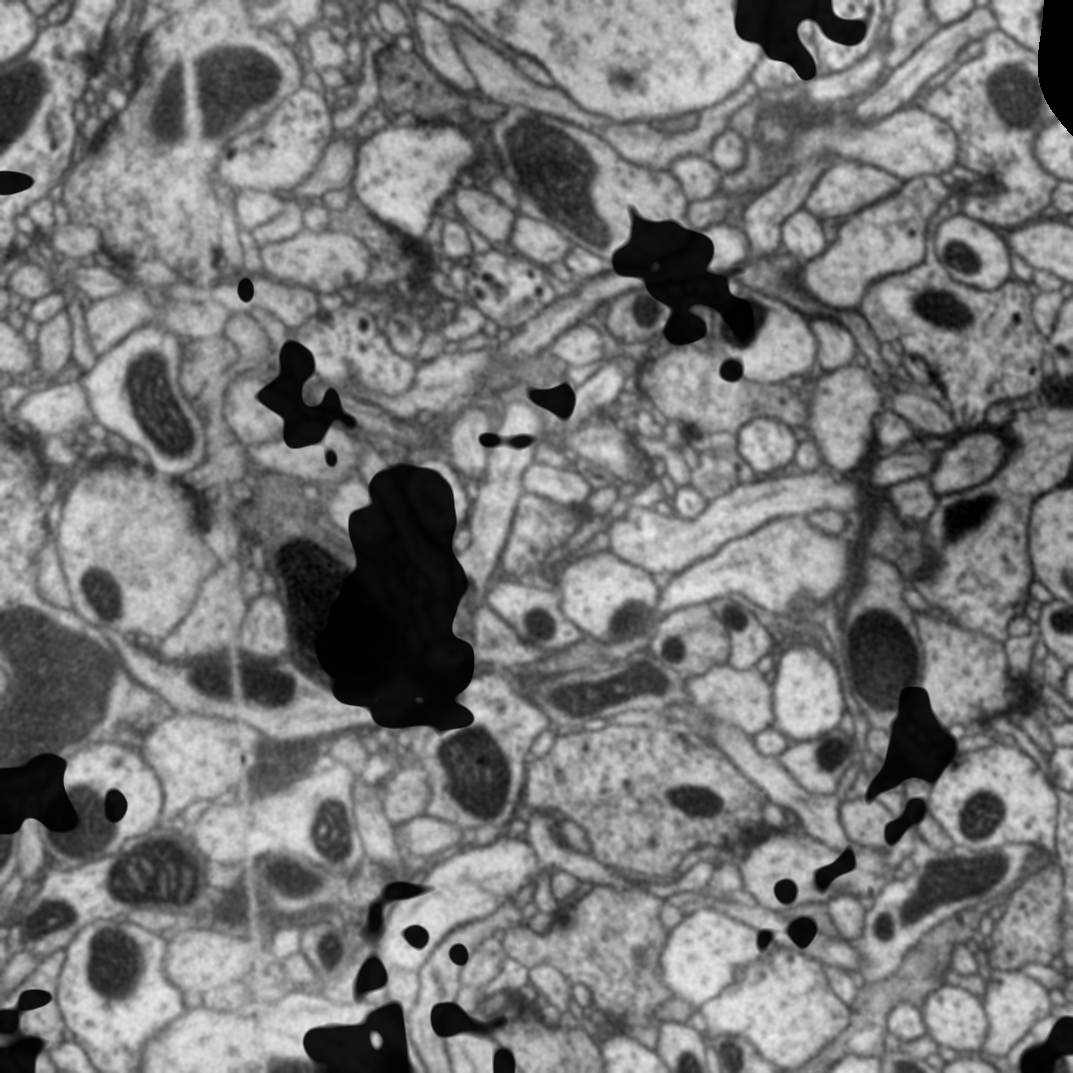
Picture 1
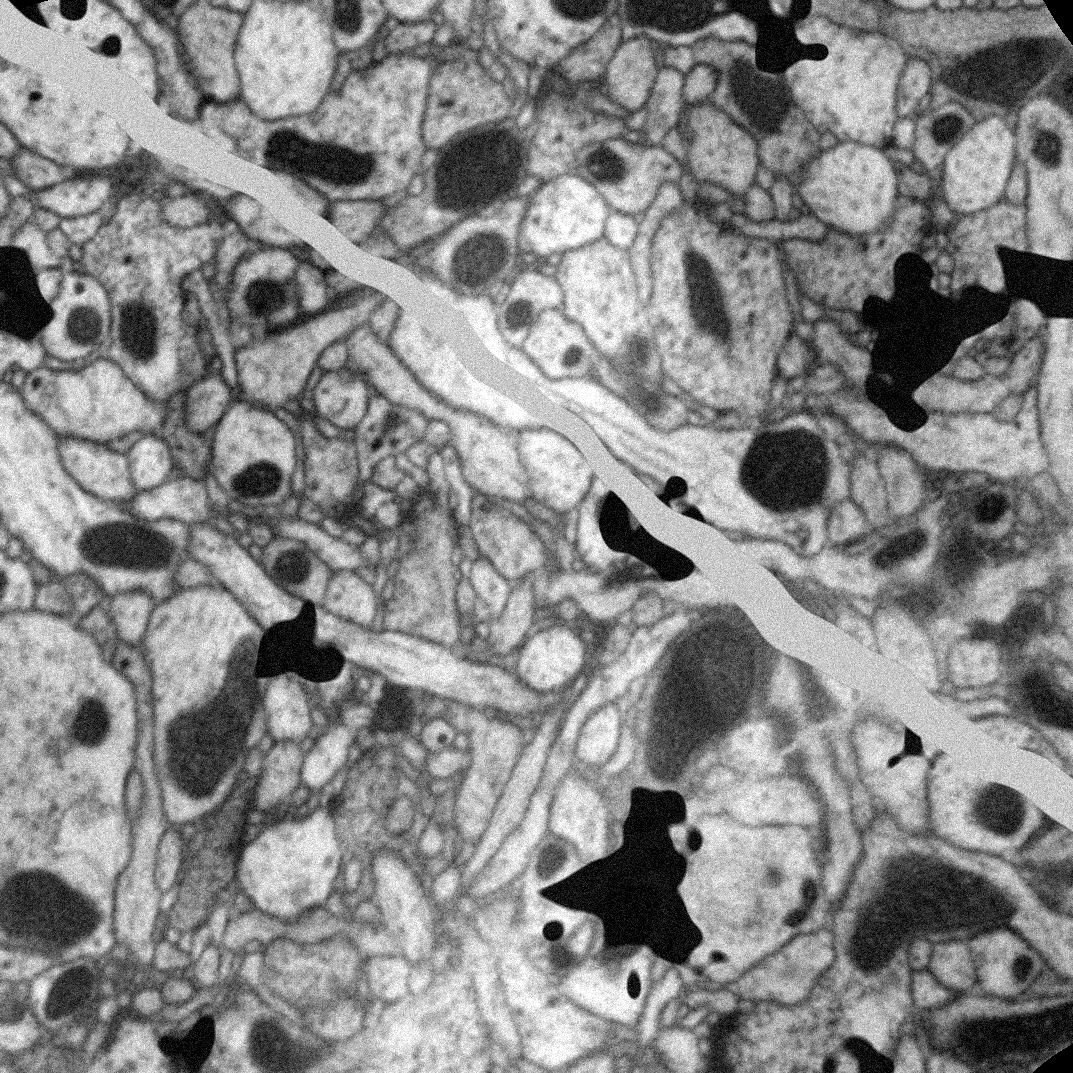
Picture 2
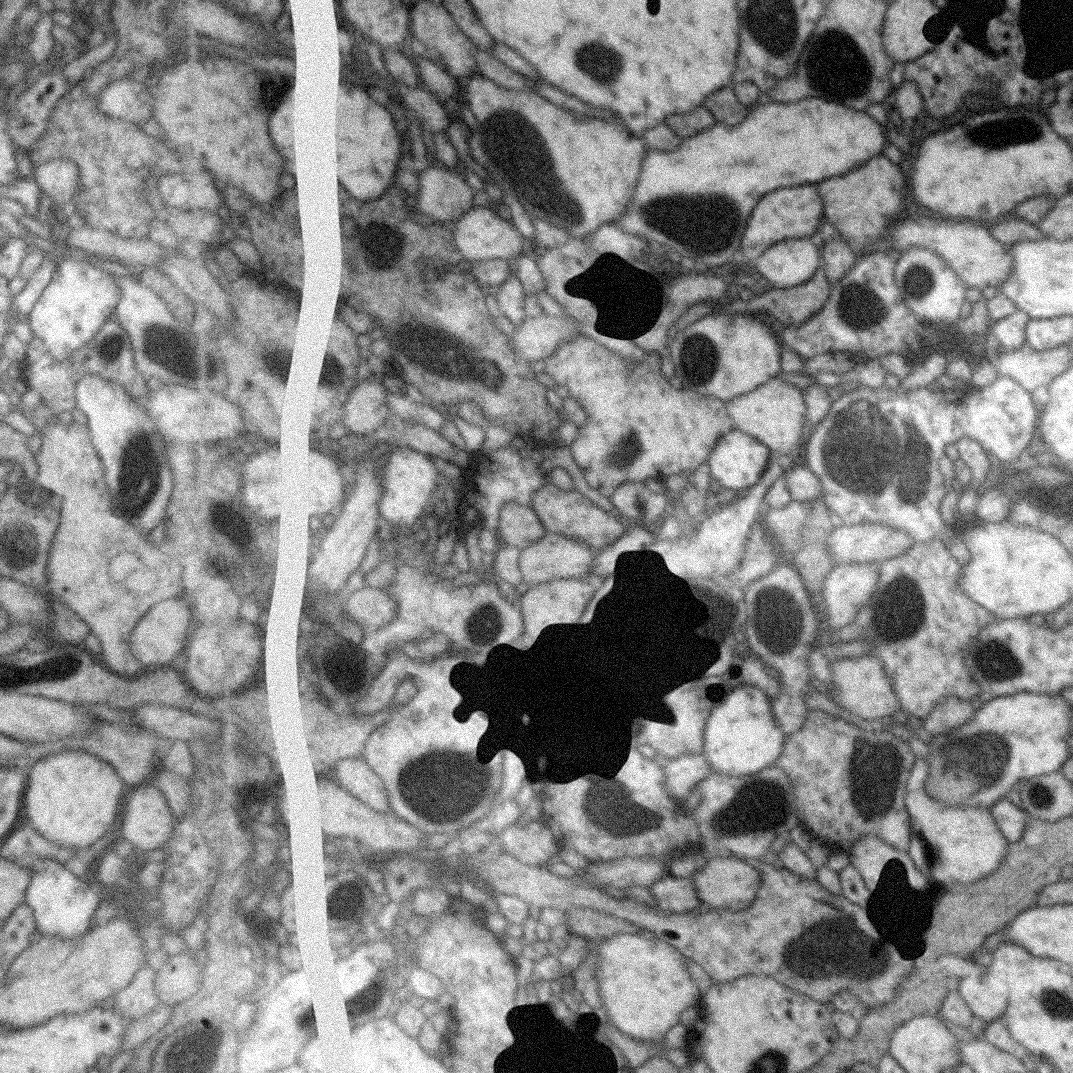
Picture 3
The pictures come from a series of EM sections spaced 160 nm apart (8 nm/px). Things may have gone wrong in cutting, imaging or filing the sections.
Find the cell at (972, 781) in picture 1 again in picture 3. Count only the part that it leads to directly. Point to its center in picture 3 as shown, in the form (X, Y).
(951, 845)

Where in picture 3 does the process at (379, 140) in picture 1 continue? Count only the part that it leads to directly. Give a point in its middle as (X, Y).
(360, 144)

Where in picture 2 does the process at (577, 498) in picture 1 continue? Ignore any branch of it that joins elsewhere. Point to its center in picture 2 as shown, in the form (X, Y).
(491, 587)

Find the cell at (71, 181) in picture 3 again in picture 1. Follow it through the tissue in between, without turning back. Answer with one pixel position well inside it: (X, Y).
(70, 240)

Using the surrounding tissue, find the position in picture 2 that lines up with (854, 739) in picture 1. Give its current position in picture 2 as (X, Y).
(564, 147)

